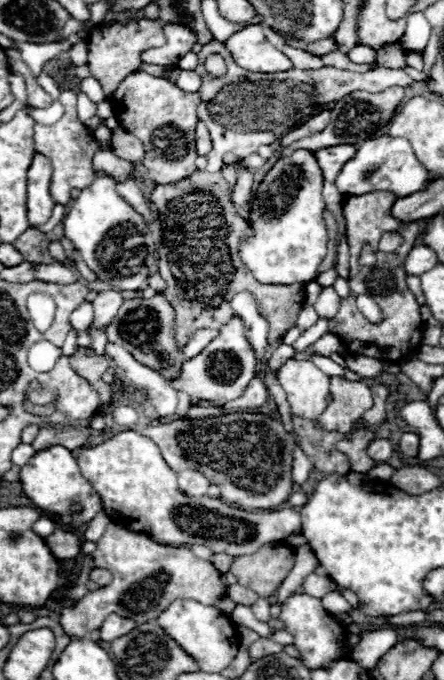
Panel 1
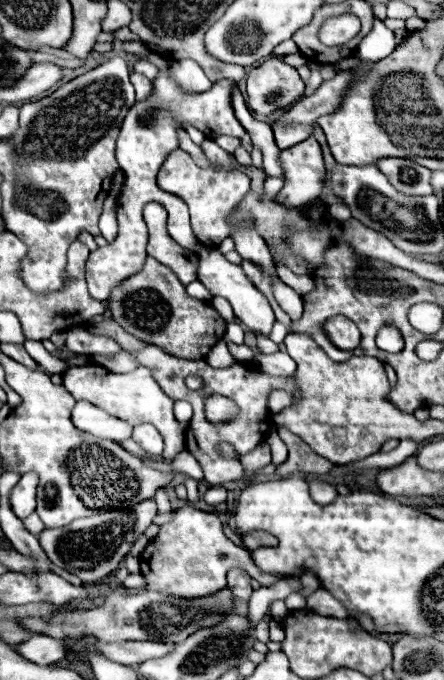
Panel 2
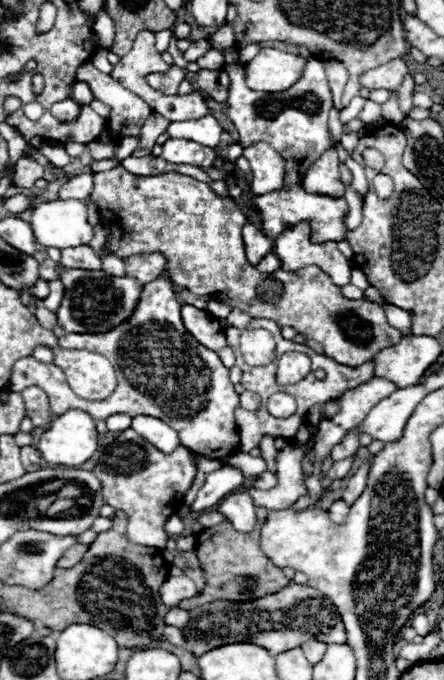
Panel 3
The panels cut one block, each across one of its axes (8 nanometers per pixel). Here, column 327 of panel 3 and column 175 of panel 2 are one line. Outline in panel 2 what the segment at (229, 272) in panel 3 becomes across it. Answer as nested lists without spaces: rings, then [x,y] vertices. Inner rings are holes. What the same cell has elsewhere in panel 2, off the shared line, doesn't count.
[[[150,256],[138,274],[112,290],[106,300],[106,308],[126,332],[160,346],[172,356],[188,360],[202,360],[210,348],[223,338],[226,330],[226,322],[208,302],[190,298],[186,294],[186,286],[176,282],[176,274]]]

